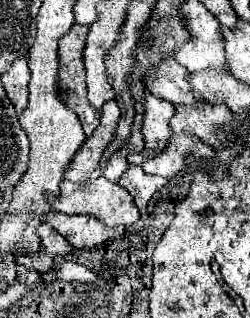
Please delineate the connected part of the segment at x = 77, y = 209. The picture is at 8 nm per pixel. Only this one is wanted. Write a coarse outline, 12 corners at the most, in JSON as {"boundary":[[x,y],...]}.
{"boundary":[[103,176],[65,180],[53,208],[105,226],[139,220],[131,194]]}

